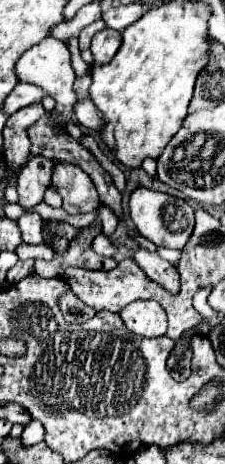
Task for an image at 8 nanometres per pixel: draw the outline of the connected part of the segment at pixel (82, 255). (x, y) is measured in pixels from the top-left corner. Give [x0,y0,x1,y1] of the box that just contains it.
[57,220,117,270]

